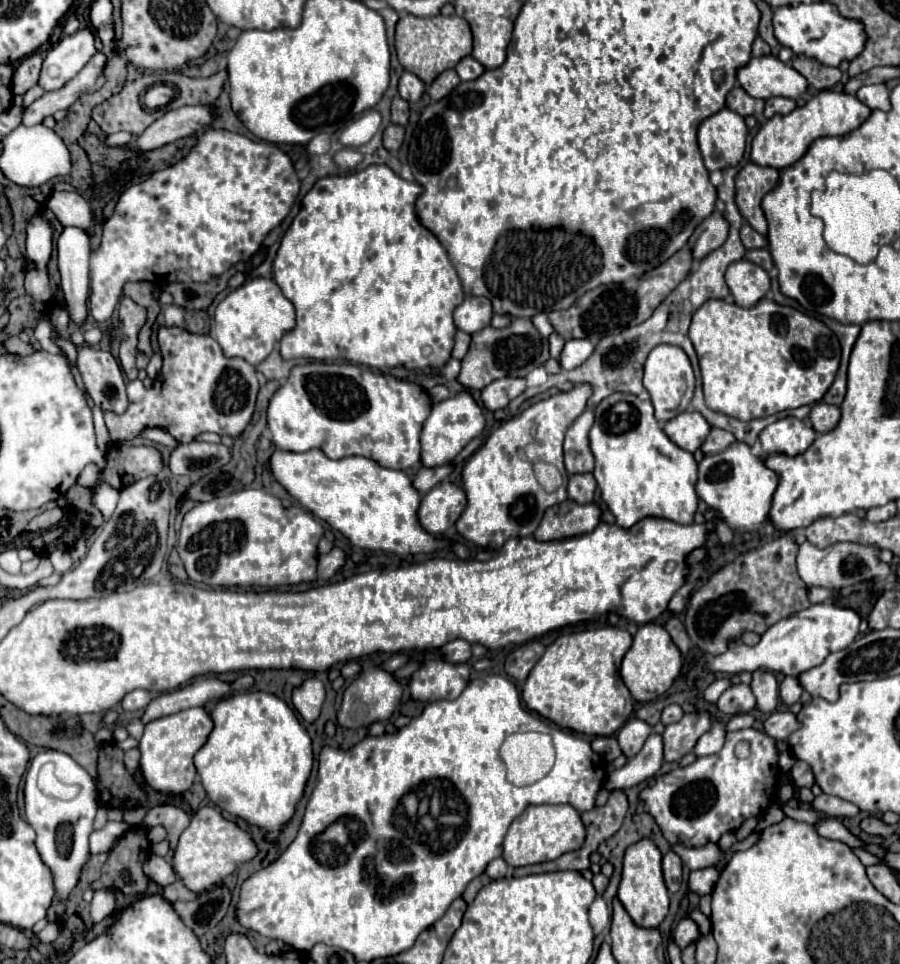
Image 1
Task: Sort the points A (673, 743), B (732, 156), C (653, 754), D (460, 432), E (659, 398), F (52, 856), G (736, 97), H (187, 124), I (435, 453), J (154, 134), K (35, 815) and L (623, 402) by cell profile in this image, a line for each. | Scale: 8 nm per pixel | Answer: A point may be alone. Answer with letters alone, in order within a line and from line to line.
A
B
C
D I
E
F K
G
H J
L

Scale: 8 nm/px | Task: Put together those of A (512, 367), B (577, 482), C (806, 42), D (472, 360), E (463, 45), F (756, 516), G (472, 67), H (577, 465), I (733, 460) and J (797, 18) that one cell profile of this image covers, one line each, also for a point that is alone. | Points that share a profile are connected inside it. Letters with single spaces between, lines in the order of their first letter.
A D
B
C J
E
F I
G
H

